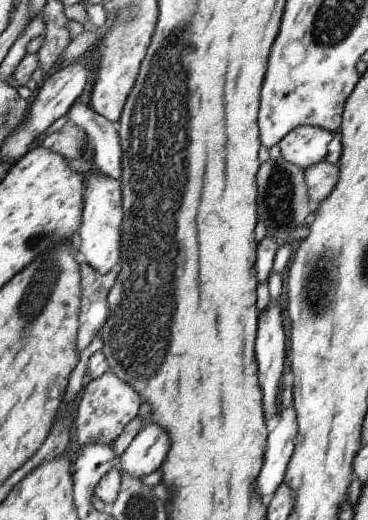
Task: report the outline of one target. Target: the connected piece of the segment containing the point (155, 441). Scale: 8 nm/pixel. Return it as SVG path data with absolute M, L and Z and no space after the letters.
M149 423L133 438L120 455L118 468L133 478L140 479L163 466L169 452L169 436L155 423Z

